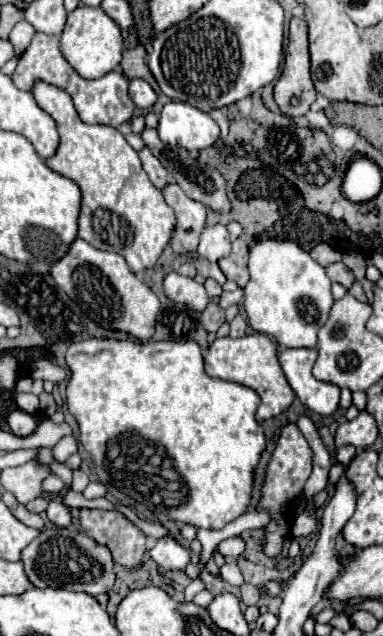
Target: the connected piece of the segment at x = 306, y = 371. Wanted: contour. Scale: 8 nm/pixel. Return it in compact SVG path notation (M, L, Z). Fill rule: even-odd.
M286 348L284 352L280 352L282 370L298 400L308 410L320 416L330 416L338 408L340 388L334 384L320 382L312 376L312 366L316 358L318 352L308 348Z

